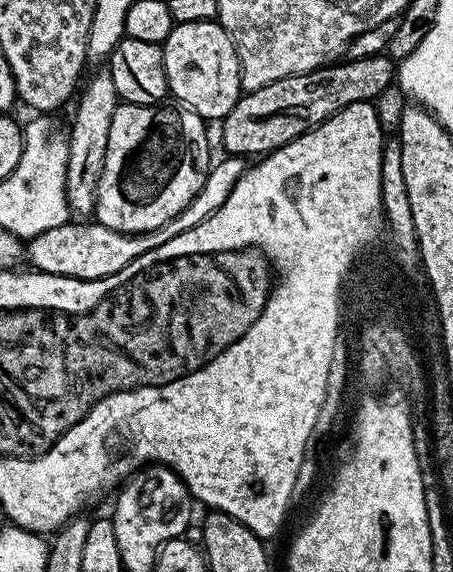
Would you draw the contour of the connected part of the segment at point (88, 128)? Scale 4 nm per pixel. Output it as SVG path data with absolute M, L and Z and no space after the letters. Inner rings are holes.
M109 70L98 72L79 92L78 105L68 128L69 155L66 175L67 201L71 212L78 217L88 217L95 212L96 189L100 180L102 166L105 165L106 147L109 145L110 124L114 109L120 98ZM78 214L78 215L77 215Z

